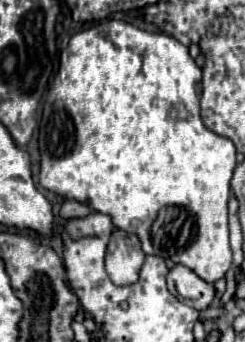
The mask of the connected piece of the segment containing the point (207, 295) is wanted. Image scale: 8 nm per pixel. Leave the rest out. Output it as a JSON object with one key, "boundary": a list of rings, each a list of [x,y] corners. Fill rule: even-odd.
{"boundary":[[[175,264],[166,281],[169,291],[195,310],[205,310],[215,298],[215,288],[183,264]]]}

